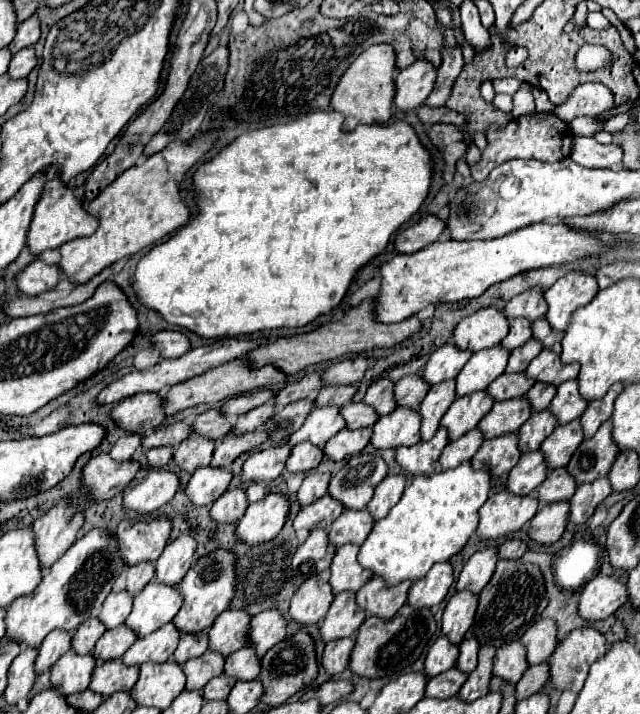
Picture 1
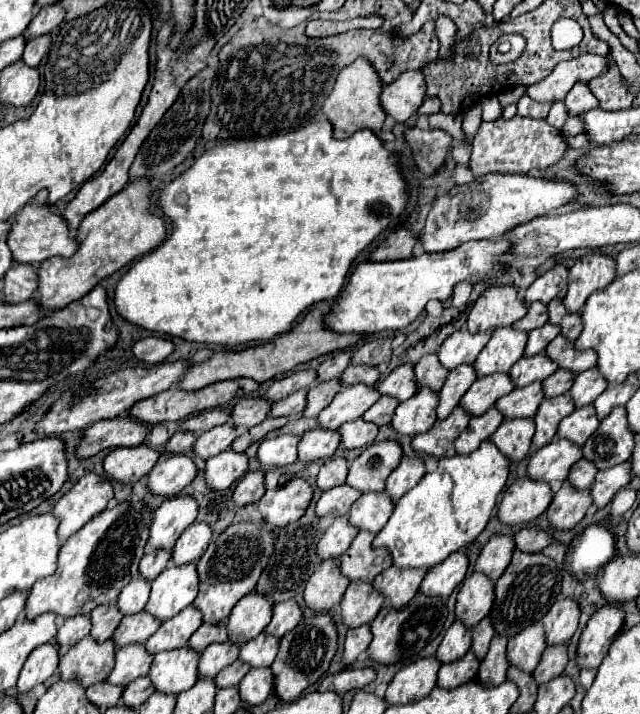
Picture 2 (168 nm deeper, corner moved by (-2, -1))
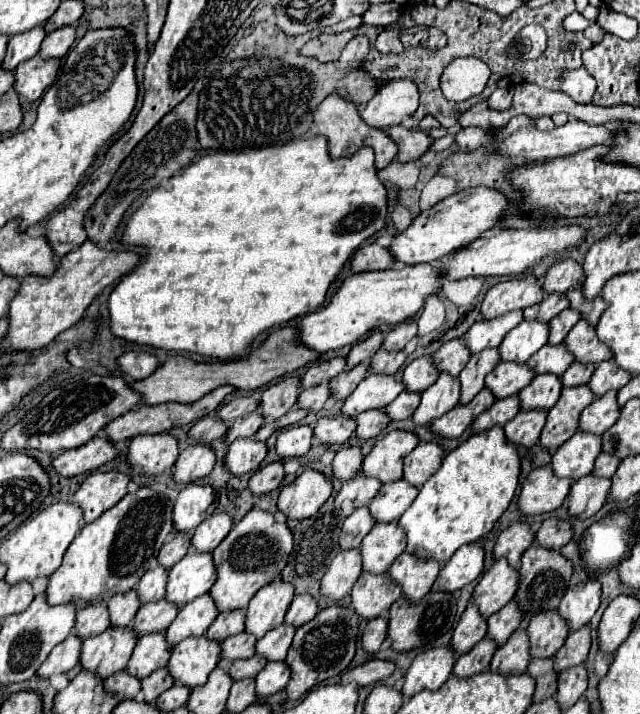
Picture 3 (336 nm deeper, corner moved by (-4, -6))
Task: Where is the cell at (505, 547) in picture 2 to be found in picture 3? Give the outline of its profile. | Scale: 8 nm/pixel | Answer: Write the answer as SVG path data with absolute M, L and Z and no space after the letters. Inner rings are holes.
M515 522L515 524L511 524L509 528L505 528L499 534L495 550L493 550L493 556L495 558L505 556L511 566L519 566L523 552L533 542L535 542L535 532L531 530L531 526L525 524L525 522Z

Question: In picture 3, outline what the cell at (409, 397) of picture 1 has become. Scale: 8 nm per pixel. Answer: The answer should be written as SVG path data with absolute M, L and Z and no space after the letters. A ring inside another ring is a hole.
M453 338L449 342L445 342L435 354L435 366L441 372L453 372L453 376L459 376L459 372L465 368L465 364L469 362L471 352L465 346L465 342L461 342L461 338Z

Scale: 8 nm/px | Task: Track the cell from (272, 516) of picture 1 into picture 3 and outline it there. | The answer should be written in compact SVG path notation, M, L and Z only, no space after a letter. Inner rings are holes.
M307 468L301 476L297 476L291 484L281 490L277 506L279 512L283 512L287 518L303 520L313 516L327 502L331 492L331 480L319 470Z

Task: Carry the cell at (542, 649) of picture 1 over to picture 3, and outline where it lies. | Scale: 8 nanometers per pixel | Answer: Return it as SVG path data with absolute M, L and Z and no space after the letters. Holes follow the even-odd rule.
M597 578L575 582L567 588L561 598L559 614L567 620L571 630L585 626L599 608L601 600L601 584Z

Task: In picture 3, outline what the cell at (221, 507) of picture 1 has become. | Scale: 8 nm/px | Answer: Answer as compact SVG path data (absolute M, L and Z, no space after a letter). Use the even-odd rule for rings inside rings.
M271 462L263 468L259 468L251 480L249 480L249 488L253 494L257 496L263 496L263 494L269 494L273 492L275 488L281 486L285 478L285 468L283 468L283 462Z

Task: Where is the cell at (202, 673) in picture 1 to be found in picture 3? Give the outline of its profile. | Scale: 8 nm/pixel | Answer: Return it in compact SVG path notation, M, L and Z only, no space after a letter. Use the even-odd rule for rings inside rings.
M241 632L235 636L229 636L221 646L223 646L223 658L251 658L255 654L255 642L257 638L249 632Z

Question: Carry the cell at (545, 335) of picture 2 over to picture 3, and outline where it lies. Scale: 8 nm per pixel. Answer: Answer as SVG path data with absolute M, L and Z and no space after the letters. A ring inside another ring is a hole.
M567 308L563 312L559 312L549 324L551 324L551 334L549 334L549 344L561 344L565 340L565 336L569 334L569 330L579 322L581 314L573 308Z

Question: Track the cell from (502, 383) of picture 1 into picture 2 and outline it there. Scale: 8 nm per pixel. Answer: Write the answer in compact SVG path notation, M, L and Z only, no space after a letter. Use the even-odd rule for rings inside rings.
M545 353L533 355L533 357L523 357L519 359L511 371L509 377L515 383L515 387L525 387L533 381L543 381L547 379L551 373L555 373L555 363L551 363L551 359L547 359Z

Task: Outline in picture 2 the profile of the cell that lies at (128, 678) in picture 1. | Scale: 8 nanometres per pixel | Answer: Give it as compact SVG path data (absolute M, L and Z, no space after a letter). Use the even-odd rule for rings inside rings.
M143 645L139 647L121 647L115 653L115 667L107 677L107 683L127 687L131 681L145 677L151 667L151 655L143 651Z

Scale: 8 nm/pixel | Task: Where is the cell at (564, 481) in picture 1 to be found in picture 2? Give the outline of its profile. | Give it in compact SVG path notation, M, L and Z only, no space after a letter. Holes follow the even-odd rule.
M579 459L573 467L571 467L571 471L569 471L569 475L567 475L567 483L573 487L573 489L577 489L577 491L583 491L583 489L589 489L591 487L591 483L593 483L593 479L595 479L595 465L593 463L587 463L587 459Z

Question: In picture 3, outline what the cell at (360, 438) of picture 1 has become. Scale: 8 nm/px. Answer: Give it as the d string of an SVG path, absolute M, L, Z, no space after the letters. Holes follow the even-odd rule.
M365 410L357 416L357 438L375 438L389 424L389 416L383 410Z

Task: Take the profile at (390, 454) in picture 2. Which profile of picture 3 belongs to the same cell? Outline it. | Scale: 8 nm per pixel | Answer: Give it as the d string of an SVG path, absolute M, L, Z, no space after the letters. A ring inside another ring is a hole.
M407 430L385 434L363 462L363 474L379 478L383 484L403 478L403 458L419 444L419 438Z

